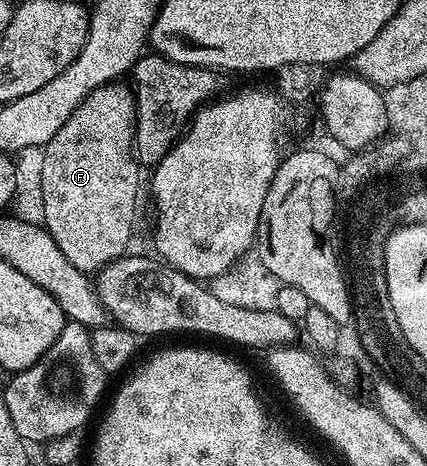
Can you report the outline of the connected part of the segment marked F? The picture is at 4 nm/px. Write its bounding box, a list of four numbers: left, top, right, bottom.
[41,82,139,274]

